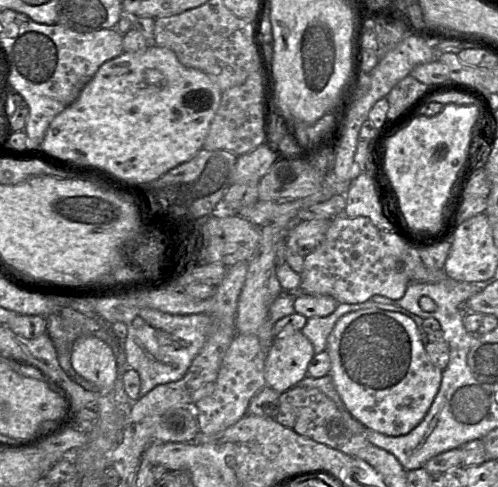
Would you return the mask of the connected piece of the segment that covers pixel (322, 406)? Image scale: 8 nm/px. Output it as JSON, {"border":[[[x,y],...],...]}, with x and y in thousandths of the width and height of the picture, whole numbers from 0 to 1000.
{"border":[[[594,791],[562,809],[562,828],[580,828],[592,838],[596,862],[588,883],[600,893],[711,938],[727,920],[745,912],[735,897],[735,877],[695,840],[681,840],[669,821],[637,797]]]}

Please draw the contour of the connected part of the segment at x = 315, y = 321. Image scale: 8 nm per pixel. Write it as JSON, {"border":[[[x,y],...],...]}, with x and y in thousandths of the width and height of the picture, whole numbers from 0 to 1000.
{"border":[[[737,616],[717,624],[679,622],[669,643],[653,651],[624,651],[616,655],[616,661],[604,682],[622,698],[629,708],[633,727],[641,727],[655,717],[657,694],[665,684],[673,663],[693,645],[737,634],[759,632],[765,637],[777,637],[787,641],[799,641],[825,653],[839,676],[843,696],[851,710],[861,704],[857,684],[849,676],[849,655],[819,637],[793,626],[769,624]]]}

